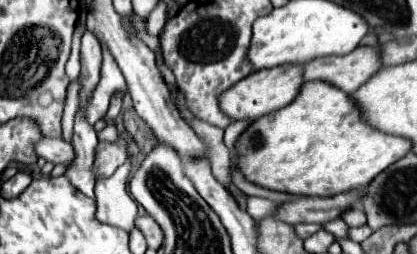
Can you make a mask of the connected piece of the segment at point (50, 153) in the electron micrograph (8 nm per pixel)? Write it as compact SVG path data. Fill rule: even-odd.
M42 139L40 143L36 143L36 153L38 153L38 157L44 157L46 161L50 161L54 165L58 165L58 163L66 165L66 169L74 161L74 149L64 139Z

